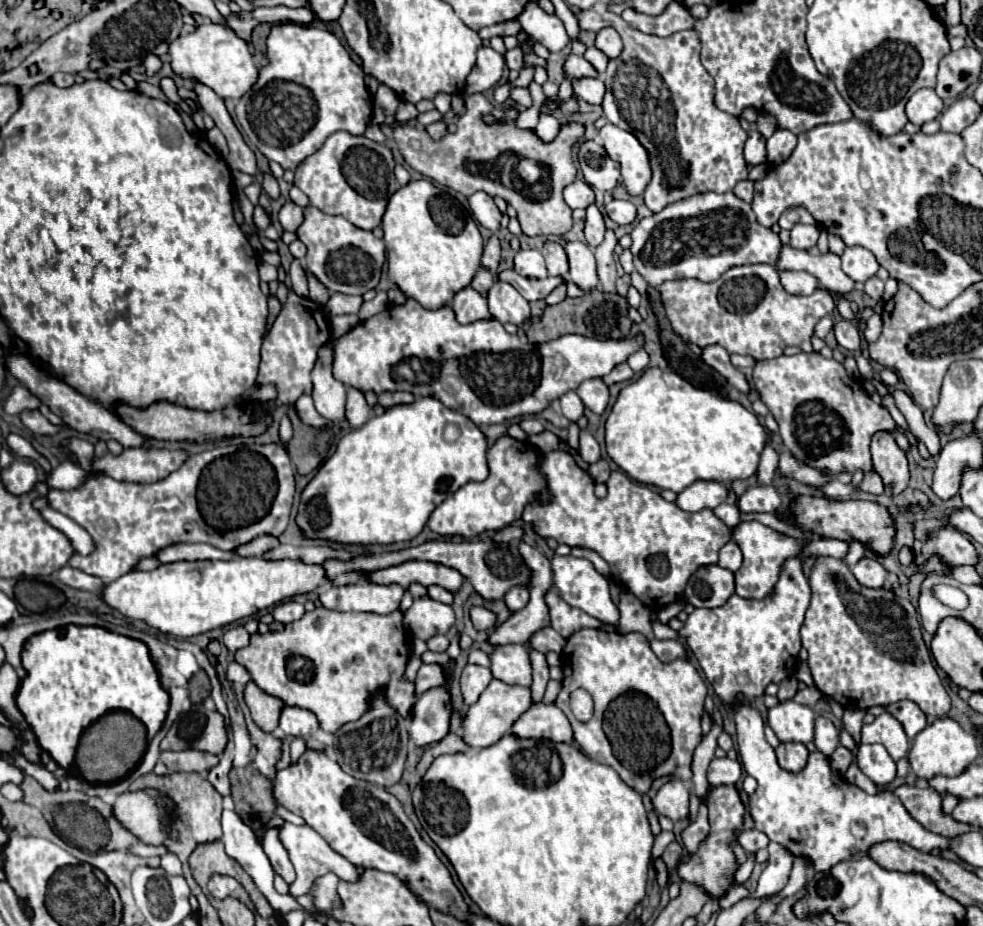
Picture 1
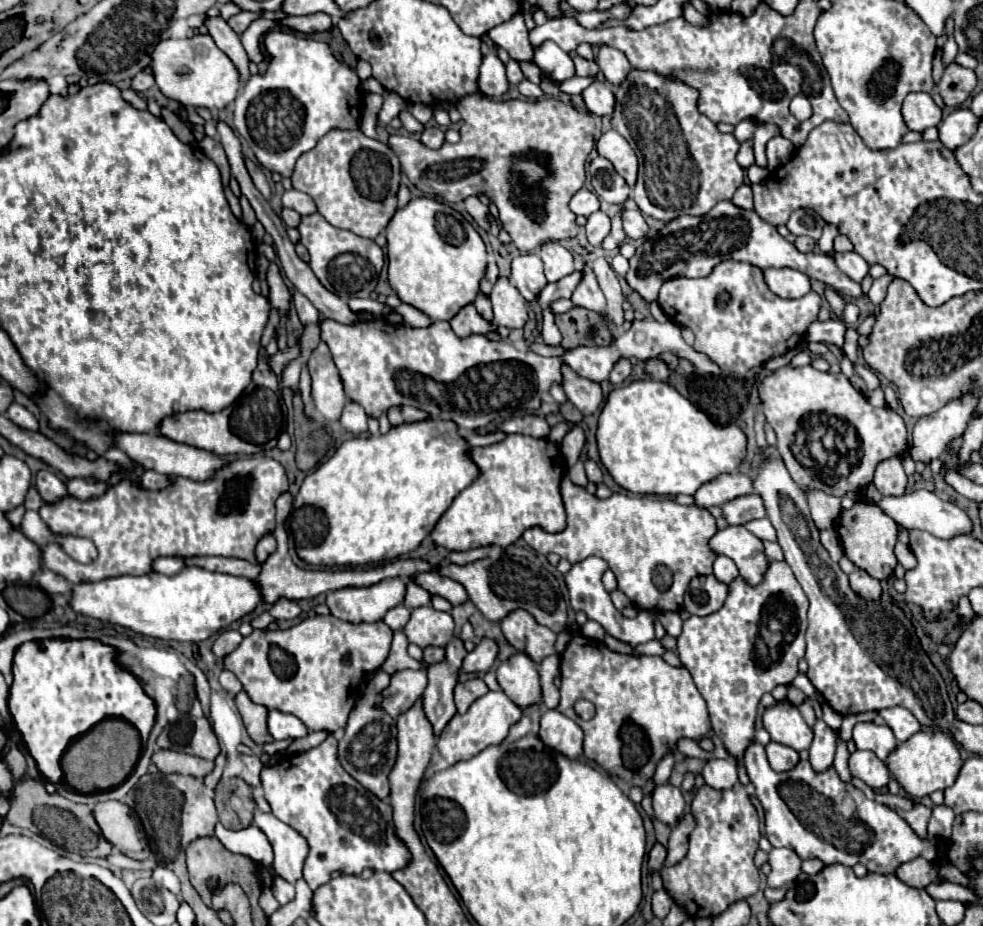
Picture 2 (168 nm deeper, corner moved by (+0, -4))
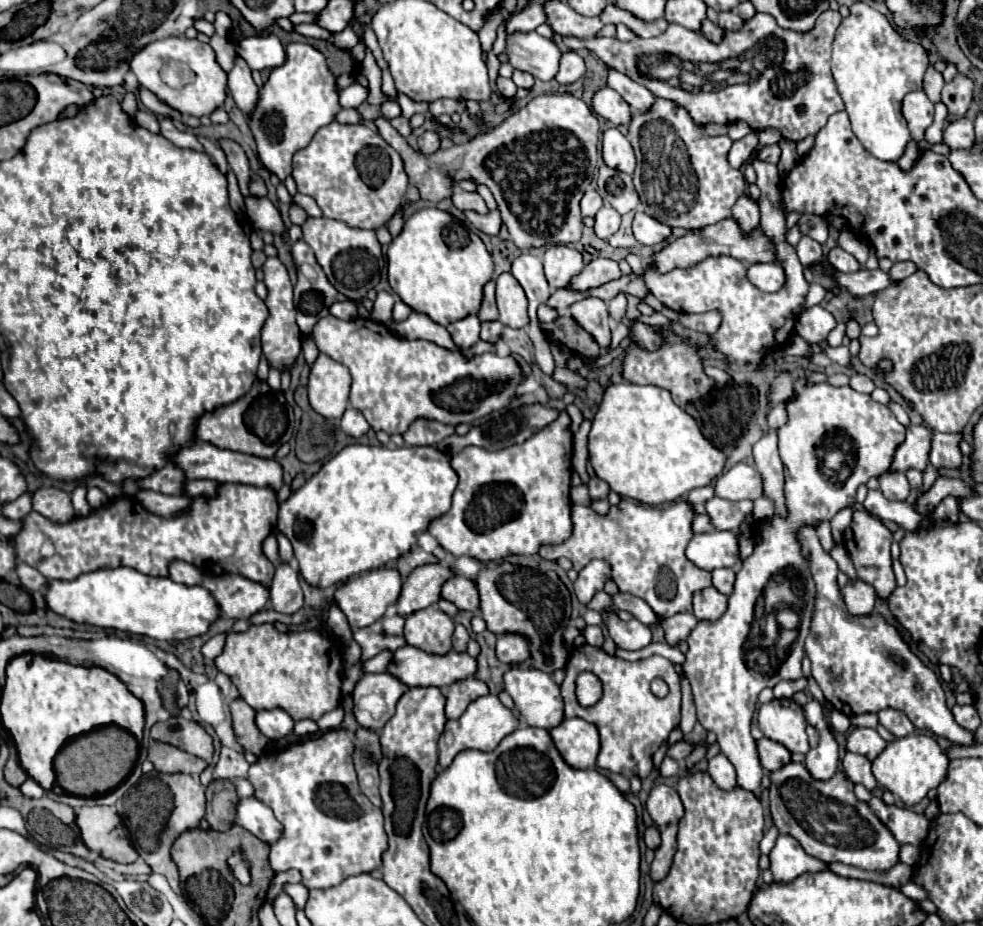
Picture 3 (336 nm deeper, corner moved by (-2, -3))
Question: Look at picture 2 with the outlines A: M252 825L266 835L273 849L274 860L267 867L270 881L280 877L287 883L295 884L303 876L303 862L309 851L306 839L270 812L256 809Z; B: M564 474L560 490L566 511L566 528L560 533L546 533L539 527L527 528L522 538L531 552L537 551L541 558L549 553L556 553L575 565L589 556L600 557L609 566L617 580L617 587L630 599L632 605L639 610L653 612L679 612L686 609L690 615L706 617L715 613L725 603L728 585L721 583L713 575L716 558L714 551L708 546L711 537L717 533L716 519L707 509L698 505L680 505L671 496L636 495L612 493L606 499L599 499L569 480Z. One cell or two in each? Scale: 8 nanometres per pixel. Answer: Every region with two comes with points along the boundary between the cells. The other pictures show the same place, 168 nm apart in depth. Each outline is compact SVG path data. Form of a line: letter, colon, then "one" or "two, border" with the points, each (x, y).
A: one
B: two, border (711, 574), (698, 575), (689, 583), (683, 596), (684, 607)

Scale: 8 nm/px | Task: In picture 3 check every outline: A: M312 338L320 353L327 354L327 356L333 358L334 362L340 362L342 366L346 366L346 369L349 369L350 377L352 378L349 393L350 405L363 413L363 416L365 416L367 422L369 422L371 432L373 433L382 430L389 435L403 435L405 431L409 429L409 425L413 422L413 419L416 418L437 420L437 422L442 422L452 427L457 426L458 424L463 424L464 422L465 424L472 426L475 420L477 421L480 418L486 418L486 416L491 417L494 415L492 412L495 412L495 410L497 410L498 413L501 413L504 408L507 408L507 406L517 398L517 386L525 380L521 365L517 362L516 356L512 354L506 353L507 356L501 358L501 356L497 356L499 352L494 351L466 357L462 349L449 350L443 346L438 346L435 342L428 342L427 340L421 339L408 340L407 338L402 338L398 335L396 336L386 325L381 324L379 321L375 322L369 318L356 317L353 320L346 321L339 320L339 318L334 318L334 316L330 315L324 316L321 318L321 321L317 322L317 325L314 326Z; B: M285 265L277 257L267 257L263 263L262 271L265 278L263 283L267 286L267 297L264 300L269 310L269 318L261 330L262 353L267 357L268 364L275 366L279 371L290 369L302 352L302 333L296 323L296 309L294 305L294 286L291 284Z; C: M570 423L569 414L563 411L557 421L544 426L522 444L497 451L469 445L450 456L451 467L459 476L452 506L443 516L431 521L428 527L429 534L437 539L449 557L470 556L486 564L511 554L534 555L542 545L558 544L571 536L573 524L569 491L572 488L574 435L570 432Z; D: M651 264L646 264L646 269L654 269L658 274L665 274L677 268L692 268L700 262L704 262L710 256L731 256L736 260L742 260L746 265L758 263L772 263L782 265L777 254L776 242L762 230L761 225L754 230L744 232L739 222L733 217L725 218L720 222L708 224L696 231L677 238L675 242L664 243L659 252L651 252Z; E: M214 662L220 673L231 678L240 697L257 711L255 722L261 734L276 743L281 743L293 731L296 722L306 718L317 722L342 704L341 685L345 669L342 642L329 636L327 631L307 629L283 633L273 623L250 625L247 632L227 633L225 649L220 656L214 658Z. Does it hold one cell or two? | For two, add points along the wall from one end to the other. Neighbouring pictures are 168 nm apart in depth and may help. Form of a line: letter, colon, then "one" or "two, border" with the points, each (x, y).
A: one
B: one
C: one
D: one
E: two, border (257, 711), (260, 709), (279, 708), (295, 722)

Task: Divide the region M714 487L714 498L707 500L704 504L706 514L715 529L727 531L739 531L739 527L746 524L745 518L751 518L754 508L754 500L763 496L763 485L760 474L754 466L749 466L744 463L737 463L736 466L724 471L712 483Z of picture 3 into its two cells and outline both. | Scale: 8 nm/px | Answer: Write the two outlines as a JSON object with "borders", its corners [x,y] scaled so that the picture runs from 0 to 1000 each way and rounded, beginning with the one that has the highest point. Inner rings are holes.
{"borders":[[[[750,500],[724,522],[726,536],[743,541],[770,540],[776,536],[773,512],[767,503]]],[[[726,536],[716,544],[718,555],[727,571],[752,573],[752,569],[759,566],[758,559],[764,559],[767,542],[764,540],[743,541]]]]}

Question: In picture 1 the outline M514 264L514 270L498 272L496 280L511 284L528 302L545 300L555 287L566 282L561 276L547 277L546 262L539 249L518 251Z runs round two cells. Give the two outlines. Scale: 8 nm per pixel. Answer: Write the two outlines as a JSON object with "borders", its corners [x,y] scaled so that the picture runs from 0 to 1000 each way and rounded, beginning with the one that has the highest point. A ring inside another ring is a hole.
{"borders":[[[[548,269],[527,271],[523,275],[523,293],[536,300],[556,299],[555,283]]],[[[513,292],[507,294],[505,302],[518,306],[537,326],[547,325],[548,323],[554,324],[565,310],[572,308],[576,305],[576,300],[571,298],[558,298],[554,300],[536,300],[527,297],[523,292]]]]}

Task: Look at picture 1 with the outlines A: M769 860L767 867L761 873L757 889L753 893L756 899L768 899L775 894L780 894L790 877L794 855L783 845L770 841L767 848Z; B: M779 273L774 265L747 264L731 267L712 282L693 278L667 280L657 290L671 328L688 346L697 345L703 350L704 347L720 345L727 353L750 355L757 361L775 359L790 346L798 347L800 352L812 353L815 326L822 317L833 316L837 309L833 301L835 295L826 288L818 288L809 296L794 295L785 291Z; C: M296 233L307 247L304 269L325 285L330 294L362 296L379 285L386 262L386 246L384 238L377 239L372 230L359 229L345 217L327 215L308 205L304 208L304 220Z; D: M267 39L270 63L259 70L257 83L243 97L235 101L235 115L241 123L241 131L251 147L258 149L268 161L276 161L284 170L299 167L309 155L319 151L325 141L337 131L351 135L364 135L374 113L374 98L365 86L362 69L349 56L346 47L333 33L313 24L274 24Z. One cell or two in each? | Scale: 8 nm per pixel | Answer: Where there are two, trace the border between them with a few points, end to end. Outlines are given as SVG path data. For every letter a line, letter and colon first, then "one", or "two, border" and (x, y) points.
A: one
B: one
C: one
D: one

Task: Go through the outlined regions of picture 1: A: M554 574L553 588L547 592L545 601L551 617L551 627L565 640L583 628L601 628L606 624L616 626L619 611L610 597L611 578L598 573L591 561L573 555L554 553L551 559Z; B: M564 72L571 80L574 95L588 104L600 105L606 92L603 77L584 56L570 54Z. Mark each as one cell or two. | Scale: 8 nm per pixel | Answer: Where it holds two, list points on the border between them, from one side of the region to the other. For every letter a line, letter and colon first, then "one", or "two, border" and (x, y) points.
A: two, border (553, 586), (568, 604), (599, 618), (605, 624)
B: two, border (601, 77), (585, 77), (570, 79)

